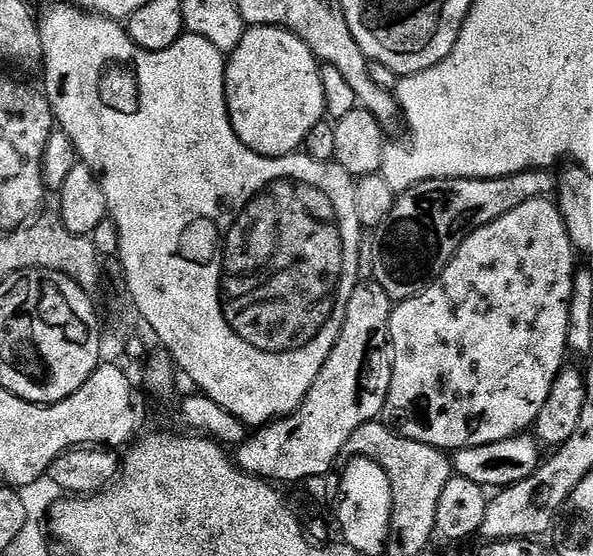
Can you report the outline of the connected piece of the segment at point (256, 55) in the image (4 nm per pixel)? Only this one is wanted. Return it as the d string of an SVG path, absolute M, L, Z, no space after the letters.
M254 25L252 27L246 28L245 34L243 35L243 39L241 40L241 42L239 42L238 45L235 46L235 48L233 48L233 50L228 54L227 64L225 67L225 98L227 99L227 103L229 104L229 117L231 120L233 120L233 126L235 127L235 131L237 132L237 138L239 138L239 140L243 142L244 145L246 145L247 147L251 147L257 153L262 153L265 157L284 157L287 153L298 152L298 150L300 150L302 146L304 146L301 144L303 144L304 141L312 135L313 128L315 128L321 120L326 120L327 117L327 110L325 107L325 87L324 81L321 78L321 70L322 66L319 64L319 58L314 55L311 46L309 46L309 44L307 44L307 42L305 42L305 40L302 39L301 36L293 30L286 29L280 25Z

